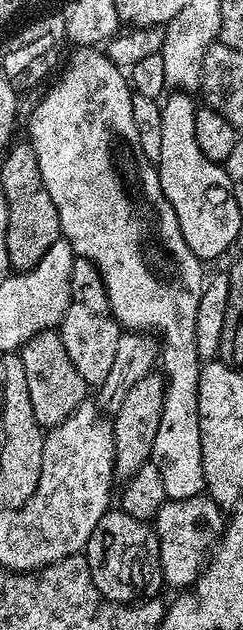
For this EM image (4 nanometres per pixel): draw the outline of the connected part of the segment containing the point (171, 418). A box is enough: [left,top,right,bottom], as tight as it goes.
[27,46,207,500]

